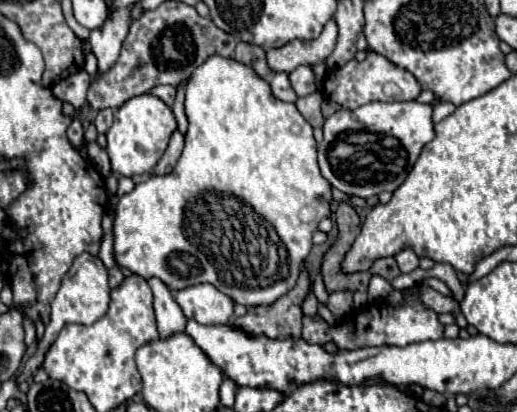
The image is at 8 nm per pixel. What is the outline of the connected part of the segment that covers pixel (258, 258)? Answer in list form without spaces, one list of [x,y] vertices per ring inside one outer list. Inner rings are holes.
[[[212,55],[212,59],[206,59],[192,71],[192,79],[186,83],[186,117],[188,131],[176,167],[168,175],[152,173],[120,197],[112,225],[114,259],[134,275],[144,279],[158,277],[170,291],[210,283],[240,305],[272,305],[296,285],[300,265],[312,249],[312,235],[318,221],[330,215],[332,191],[318,169],[312,125],[300,115],[294,103],[276,99],[270,85],[252,67],[236,63],[232,57],[224,59],[222,55]],[[204,193],[220,193],[224,197],[220,215],[208,215],[212,207],[204,201]],[[228,195],[250,205],[254,215],[262,217],[278,233],[278,239],[264,239],[264,233],[252,235],[256,239],[236,239],[232,235],[234,225],[228,223],[226,213]]]

